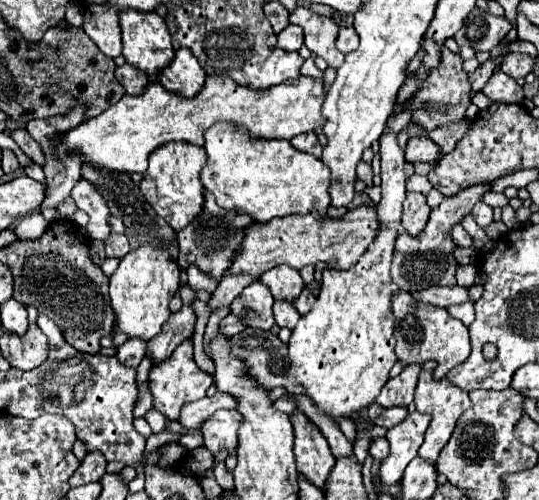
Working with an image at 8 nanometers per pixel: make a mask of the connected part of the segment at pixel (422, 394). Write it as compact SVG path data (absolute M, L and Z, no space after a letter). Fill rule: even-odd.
M428 361L428 363L422 365L420 377L418 377L418 387L416 387L416 397L414 397L416 409L418 409L420 413L432 415L430 427L428 427L428 431L426 431L426 437L424 437L424 443L422 443L418 455L420 455L420 457L426 457L428 461L434 461L434 463L436 463L436 459L438 459L442 447L448 443L448 439L450 439L450 435L452 435L452 431L454 431L454 427L456 427L458 417L472 405L468 393L462 391L462 389L458 389L456 385L452 385L446 377L440 379L440 381L436 381L436 379L432 377L436 365L438 365L436 361Z

